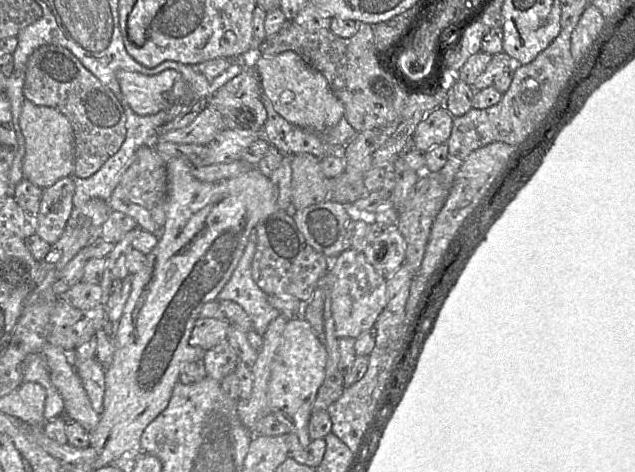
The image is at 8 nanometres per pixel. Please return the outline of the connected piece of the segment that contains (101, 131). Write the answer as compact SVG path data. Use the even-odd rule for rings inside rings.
M43 45L33 52L27 64L23 94L35 105L54 108L70 121L75 139L74 175L79 178L95 174L126 139L126 114L121 101L62 46Z

